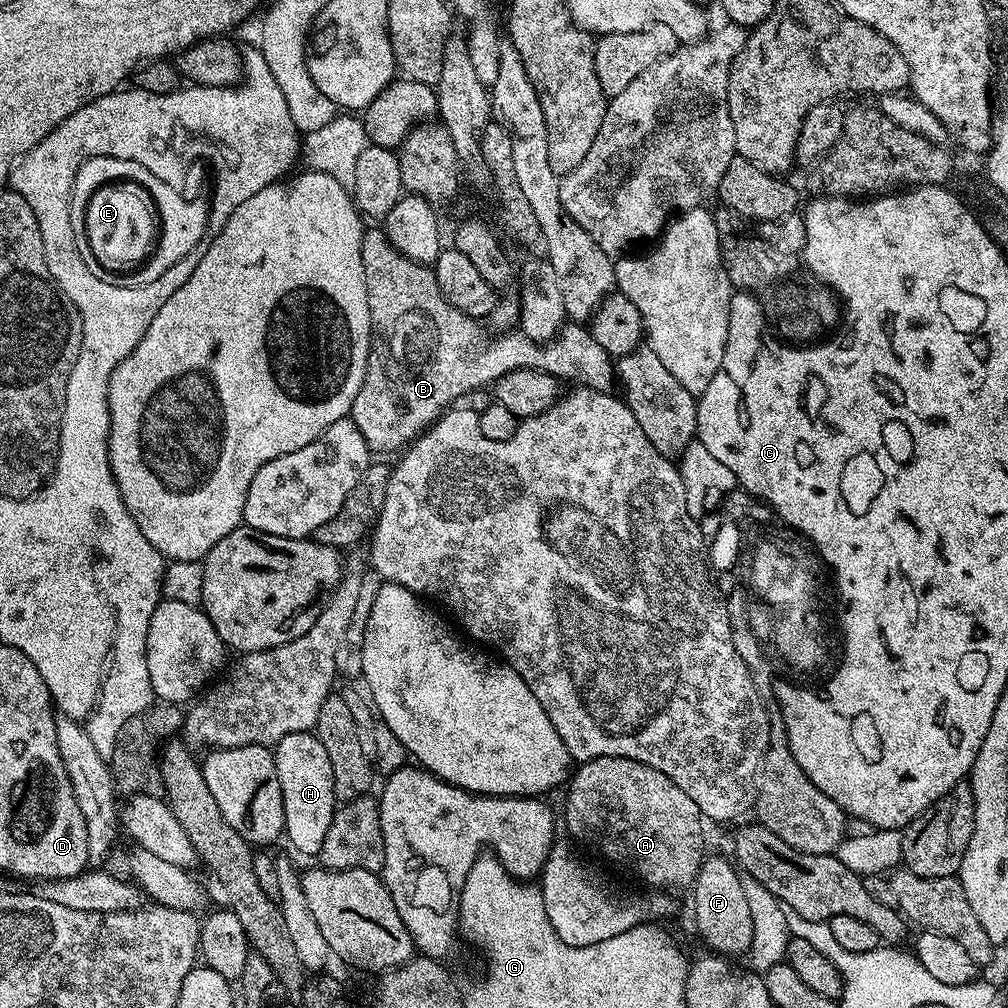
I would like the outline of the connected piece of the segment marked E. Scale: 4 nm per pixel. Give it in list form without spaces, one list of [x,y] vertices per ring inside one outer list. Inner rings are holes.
[[[114,176],[110,180],[106,180],[104,184],[98,184],[96,190],[92,192],[92,200],[86,202],[88,206],[88,212],[86,212],[86,220],[88,220],[88,236],[90,236],[90,242],[94,246],[94,252],[98,254],[104,270],[108,270],[108,284],[110,284],[110,278],[112,274],[116,272],[116,278],[118,280],[138,280],[138,286],[140,286],[140,278],[144,274],[144,270],[150,266],[150,262],[156,258],[156,252],[154,248],[150,248],[152,240],[154,240],[154,218],[156,218],[156,212],[154,212],[154,206],[150,204],[150,198],[146,196],[146,190],[148,186],[136,178],[130,178],[130,176]],[[138,247],[136,253],[129,258],[128,264],[123,264],[124,256],[131,254],[135,248]]]

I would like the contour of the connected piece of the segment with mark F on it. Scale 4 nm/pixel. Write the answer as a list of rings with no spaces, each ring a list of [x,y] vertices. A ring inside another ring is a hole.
[[[705,855],[696,880],[692,883],[692,916],[696,919],[696,932],[704,939],[705,949],[725,958],[747,953],[754,938],[754,923],[750,916],[749,903],[743,890],[744,876],[737,865],[724,856]]]

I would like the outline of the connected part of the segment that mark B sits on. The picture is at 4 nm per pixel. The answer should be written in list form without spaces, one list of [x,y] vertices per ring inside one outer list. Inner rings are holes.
[[[369,227],[362,238],[362,266],[366,274],[366,298],[370,306],[370,322],[372,323],[372,345],[368,351],[368,369],[366,370],[366,378],[362,382],[362,386],[358,390],[358,394],[352,403],[350,419],[358,426],[358,430],[362,430],[362,438],[366,438],[369,449],[373,453],[376,452],[396,452],[399,453],[405,449],[417,436],[421,435],[425,430],[432,427],[437,420],[440,419],[445,410],[451,409],[453,405],[459,401],[461,396],[465,396],[467,392],[472,392],[476,388],[487,389],[489,386],[495,385],[498,378],[502,378],[502,374],[508,374],[510,370],[522,370],[529,368],[530,370],[538,370],[545,372],[551,376],[555,376],[557,381],[573,380],[571,383],[576,386],[592,388],[595,392],[605,394],[611,393],[614,388],[614,360],[609,356],[606,350],[602,350],[602,346],[598,346],[598,342],[594,342],[591,331],[583,323],[565,322],[560,327],[560,331],[552,337],[541,343],[539,340],[531,340],[525,333],[519,330],[504,330],[499,334],[492,334],[487,340],[484,332],[479,328],[477,321],[473,317],[462,314],[462,310],[458,310],[447,298],[442,294],[442,290],[436,281],[435,271],[429,265],[419,264],[417,260],[406,258],[400,253],[395,246],[388,241],[388,236],[379,227]]]

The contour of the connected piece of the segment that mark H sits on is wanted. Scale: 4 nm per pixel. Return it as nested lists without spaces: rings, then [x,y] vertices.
[[[312,732],[286,734],[274,746],[278,780],[282,782],[282,806],[284,807],[284,830],[289,840],[304,856],[319,857],[322,838],[330,830],[330,822],[336,813],[338,801],[334,794],[334,773],[330,770],[330,758],[326,755],[326,746]]]

